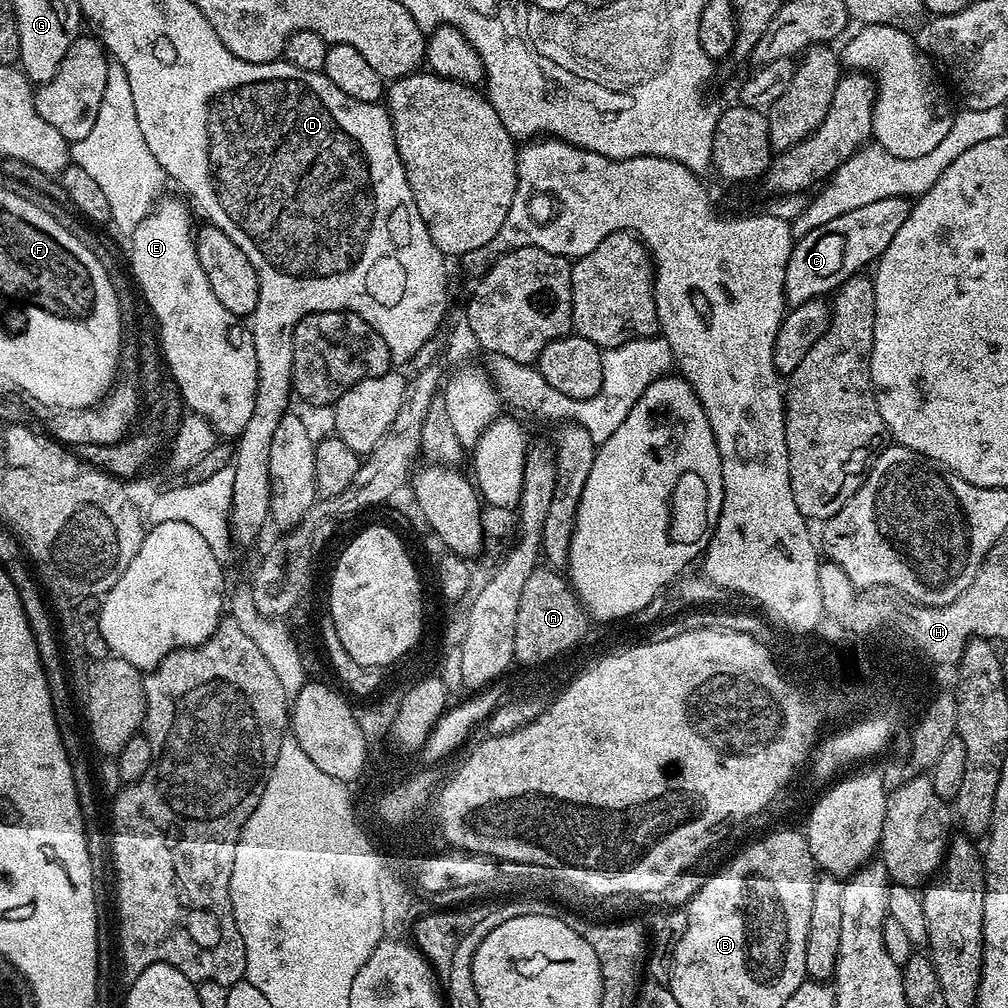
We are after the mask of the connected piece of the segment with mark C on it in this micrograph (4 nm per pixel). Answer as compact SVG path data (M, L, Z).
M903 196L882 198L861 209L841 214L797 239L786 266L785 301L795 306L816 297L827 297L852 276L863 273L867 269L864 267L879 260L886 246L894 242L894 234L898 234L911 209L912 204Z

